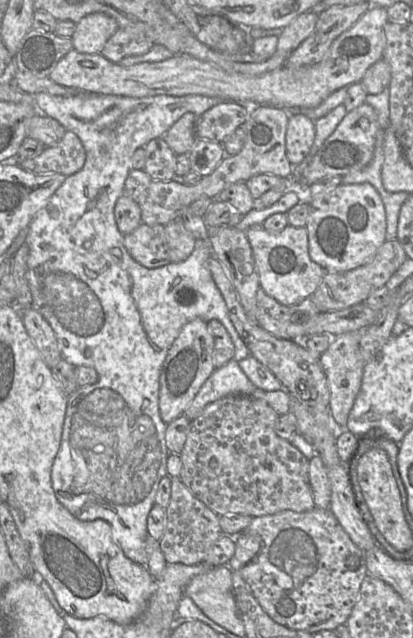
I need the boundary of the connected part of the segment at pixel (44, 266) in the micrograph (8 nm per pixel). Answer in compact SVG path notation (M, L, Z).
M45 92L35 93L33 94L33 98L39 113L57 120L66 130L74 132L81 140L86 150L86 161L82 169L77 173L66 177L63 184L52 195L47 205L37 212L29 225L28 235L25 242L29 247L27 279L32 294L33 307L38 310L51 325L56 335L63 359L74 366L92 367L98 373L98 380L94 384L80 386L76 391L68 394L61 445L51 471L52 487L58 501L75 518L81 521L92 521L96 519L107 521L111 526L113 542L121 548L128 559L134 563L145 566L148 561L148 556L145 550L145 540L148 537L147 517L151 508L156 504L155 497L160 481L165 476L168 476L167 459L170 455L165 438L167 424L161 419L159 409L160 374L168 351L182 328L188 322L197 318L202 319L207 323L213 319L220 321L227 329L234 343L234 359L238 361L240 368L248 379L257 388L264 391L284 390L280 380L266 366L251 355L250 350L230 319L226 302L217 287L209 268L209 258L214 255L210 241L197 240L194 251L183 262L169 263L159 268L149 269L139 264L129 254L124 244L124 235L119 231L115 220L114 208L118 198L124 194L125 181L130 171L133 169L132 156L134 152L138 148L144 148L152 139L162 137L184 114L193 113L199 117L213 106L225 102L225 100L219 97L195 94L178 97L170 95L155 95L135 98L101 94L61 96L51 95Z

